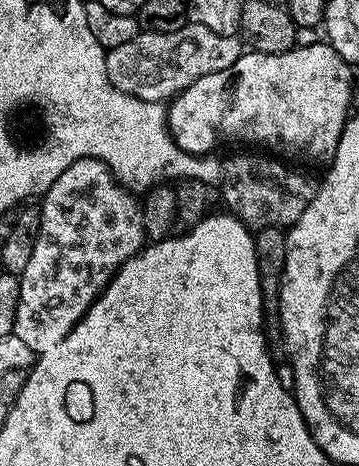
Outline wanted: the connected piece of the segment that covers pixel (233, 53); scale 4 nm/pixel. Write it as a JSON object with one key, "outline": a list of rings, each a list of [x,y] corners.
{"outline":[[[187,22],[172,32],[141,30],[129,42],[121,42],[121,46],[106,53],[107,77],[114,88],[125,94],[167,102],[197,82],[197,78],[233,66],[244,51],[238,35],[219,36],[200,24]]]}

